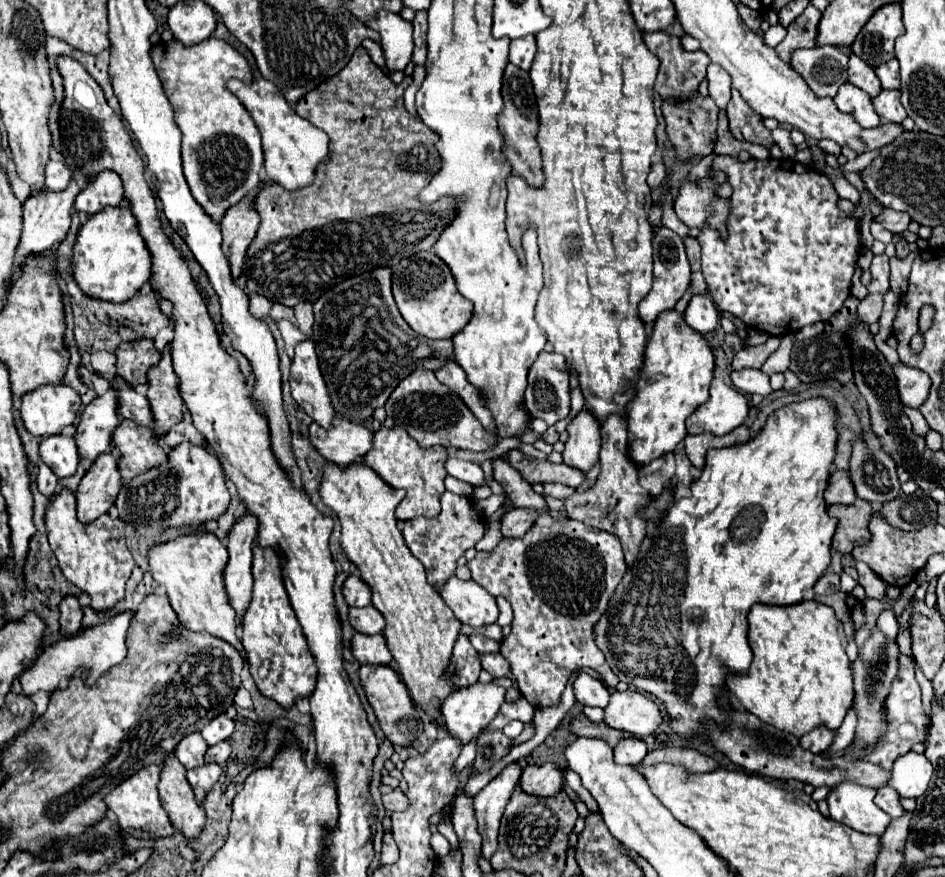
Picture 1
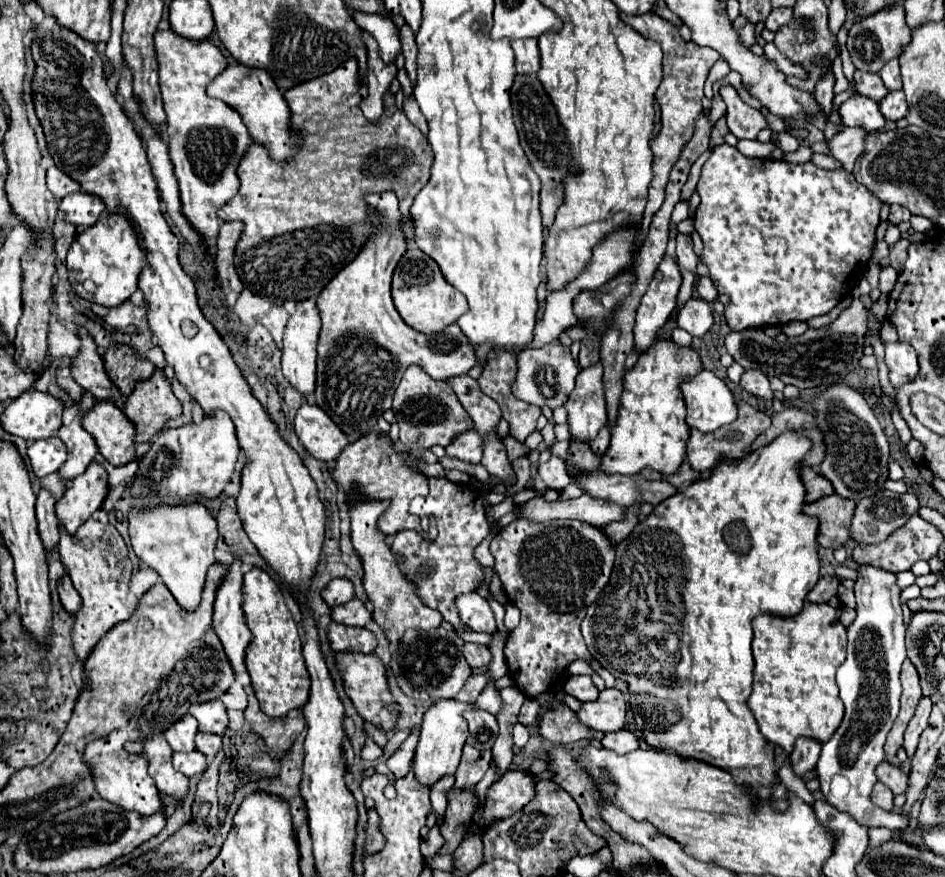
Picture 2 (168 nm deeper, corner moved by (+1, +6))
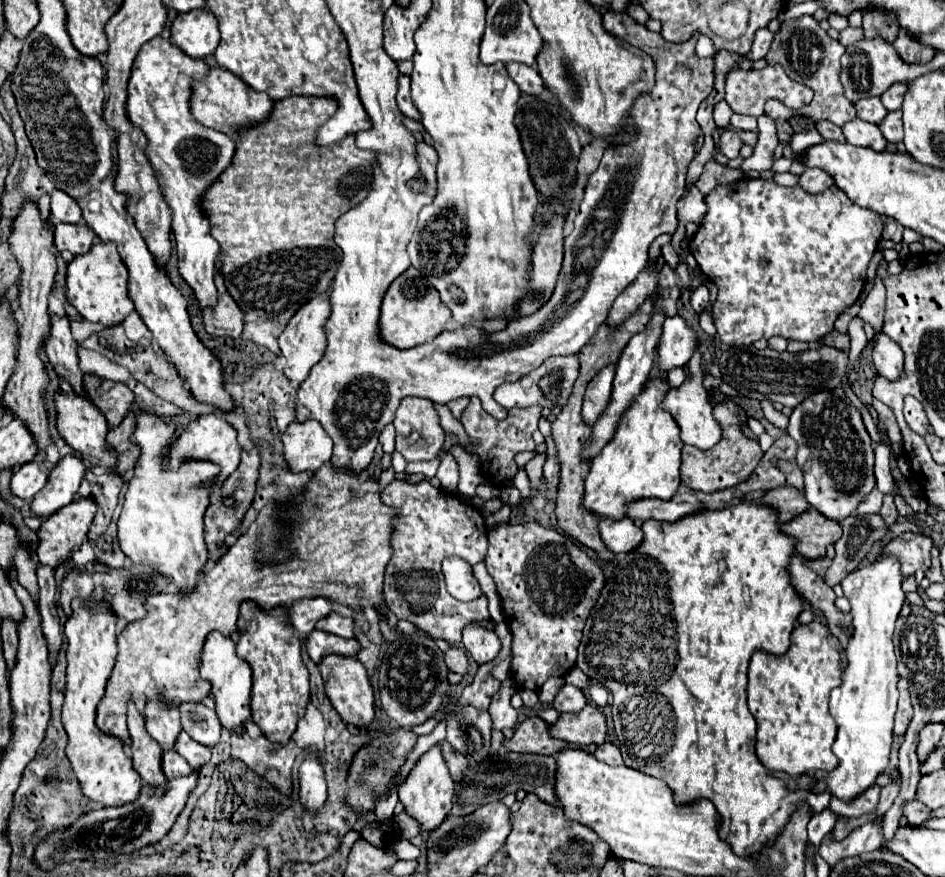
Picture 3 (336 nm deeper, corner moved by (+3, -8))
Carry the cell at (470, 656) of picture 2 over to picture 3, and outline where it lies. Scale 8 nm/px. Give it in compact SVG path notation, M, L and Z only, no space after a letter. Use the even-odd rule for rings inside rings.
M451 646L451 650L445 652L445 662L449 664L449 670L451 672L457 672L461 676L467 674L469 656L467 656L467 652L461 646Z

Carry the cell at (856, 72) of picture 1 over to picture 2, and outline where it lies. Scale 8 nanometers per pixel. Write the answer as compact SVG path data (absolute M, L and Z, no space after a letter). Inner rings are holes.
M857 70L855 72L855 86L857 86L857 92L861 96L867 96L875 102L881 102L889 94L889 90L885 88L879 74L867 74L867 72Z

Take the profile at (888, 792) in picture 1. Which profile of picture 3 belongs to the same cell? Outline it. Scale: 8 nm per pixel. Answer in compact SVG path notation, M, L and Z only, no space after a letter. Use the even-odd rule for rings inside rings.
M875 784L873 788L869 788L869 792L865 792L865 796L859 796L857 802L853 802L853 804L837 804L837 800L831 800L829 808L839 816L849 816L849 818L859 818L859 816L865 816L865 814L873 814L877 810L879 790L881 788Z

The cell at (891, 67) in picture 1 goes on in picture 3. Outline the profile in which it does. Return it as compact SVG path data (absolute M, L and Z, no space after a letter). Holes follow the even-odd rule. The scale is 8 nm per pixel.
M901 82L901 84L893 84L889 90L885 90L883 96L881 96L883 106L887 110L899 110L901 102L903 102L903 96L905 96L905 88L907 88L907 84Z

